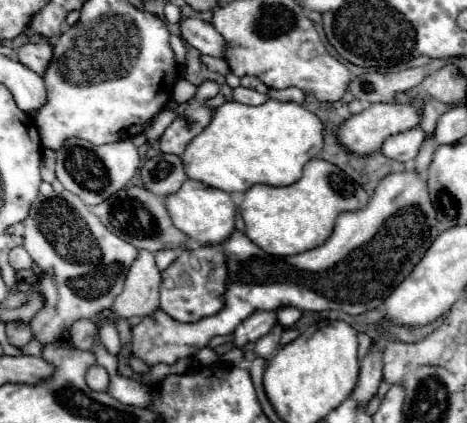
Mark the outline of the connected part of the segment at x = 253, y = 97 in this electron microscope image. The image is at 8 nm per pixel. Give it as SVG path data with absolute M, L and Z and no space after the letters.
M237 87L233 91L233 99L235 101L241 101L245 105L263 105L269 97L259 93L259 91L253 91L253 89L245 89L245 87Z

